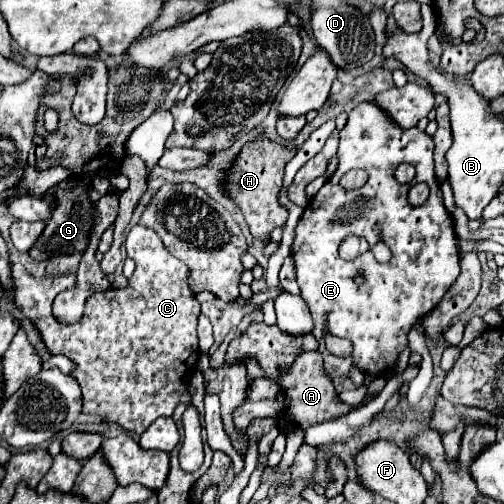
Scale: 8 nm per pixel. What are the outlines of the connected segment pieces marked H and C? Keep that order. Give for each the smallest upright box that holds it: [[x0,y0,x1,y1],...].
[[227,138,295,238],[13,226,199,434]]

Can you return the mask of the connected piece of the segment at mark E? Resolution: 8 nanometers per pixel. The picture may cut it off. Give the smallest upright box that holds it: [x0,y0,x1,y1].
[291,102,461,378]

